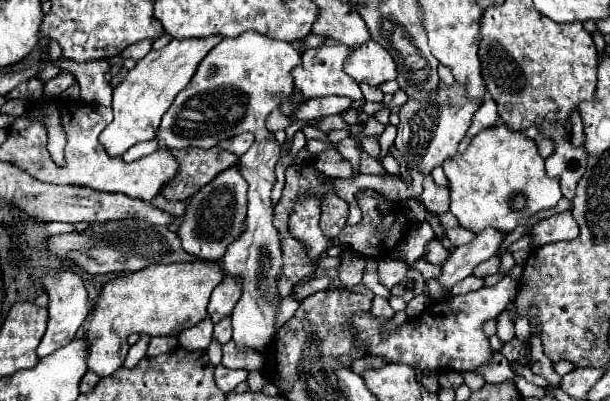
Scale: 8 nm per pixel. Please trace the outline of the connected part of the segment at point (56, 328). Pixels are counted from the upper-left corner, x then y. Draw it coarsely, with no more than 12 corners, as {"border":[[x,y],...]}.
{"border":[[47,271],[47,331],[39,357],[71,343],[89,307],[83,279]]}

